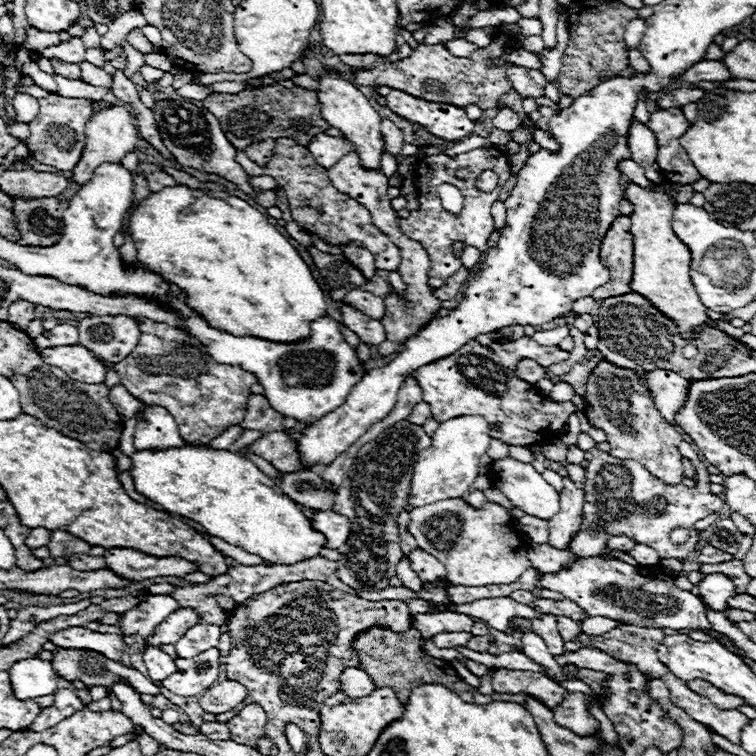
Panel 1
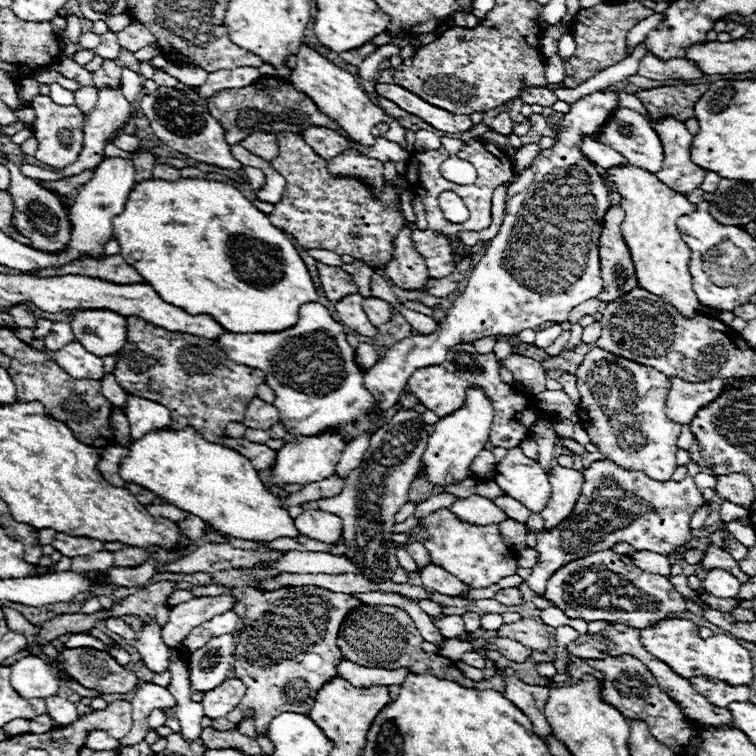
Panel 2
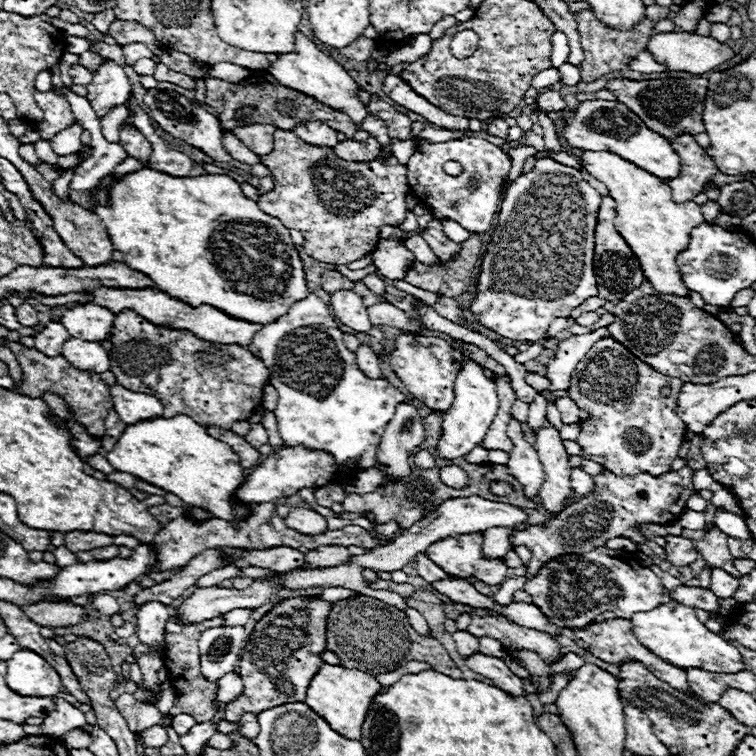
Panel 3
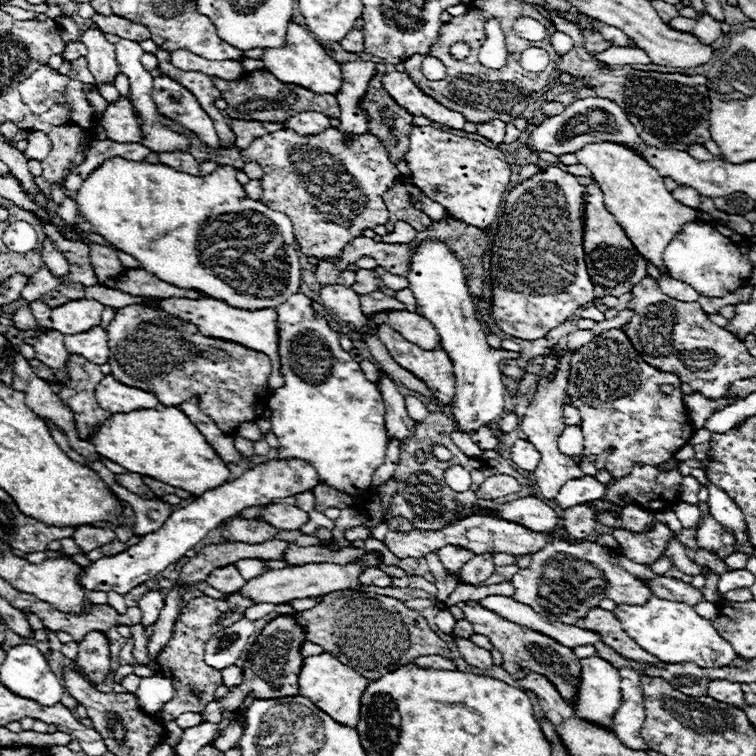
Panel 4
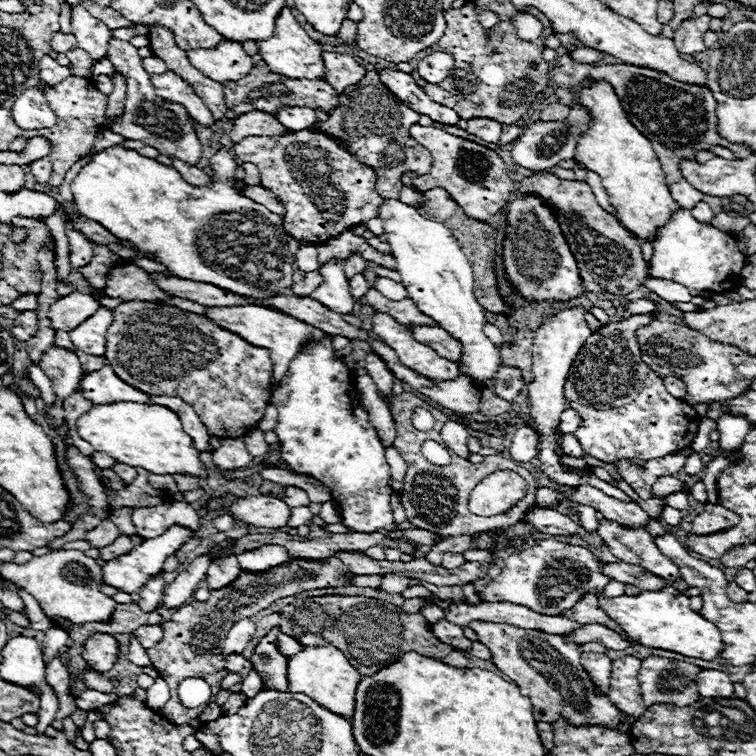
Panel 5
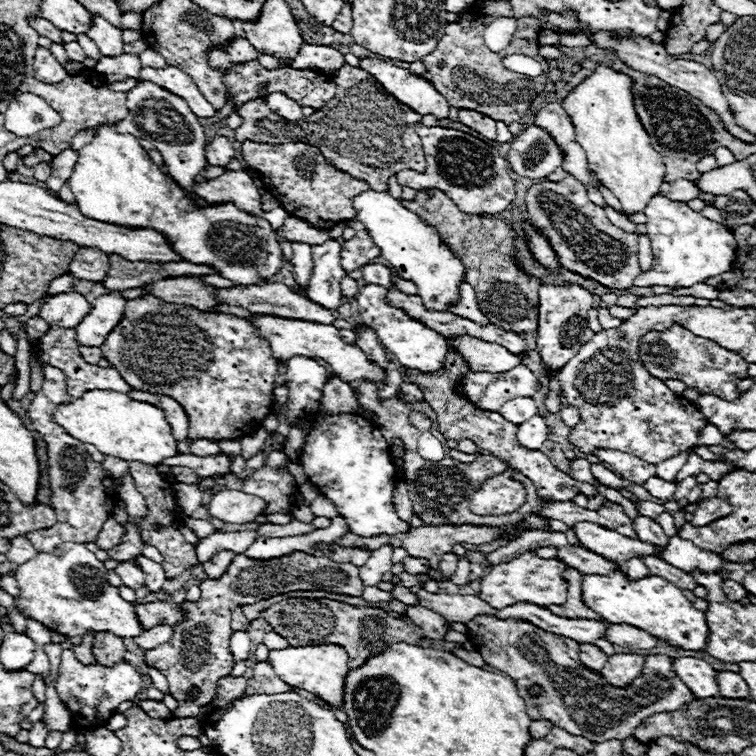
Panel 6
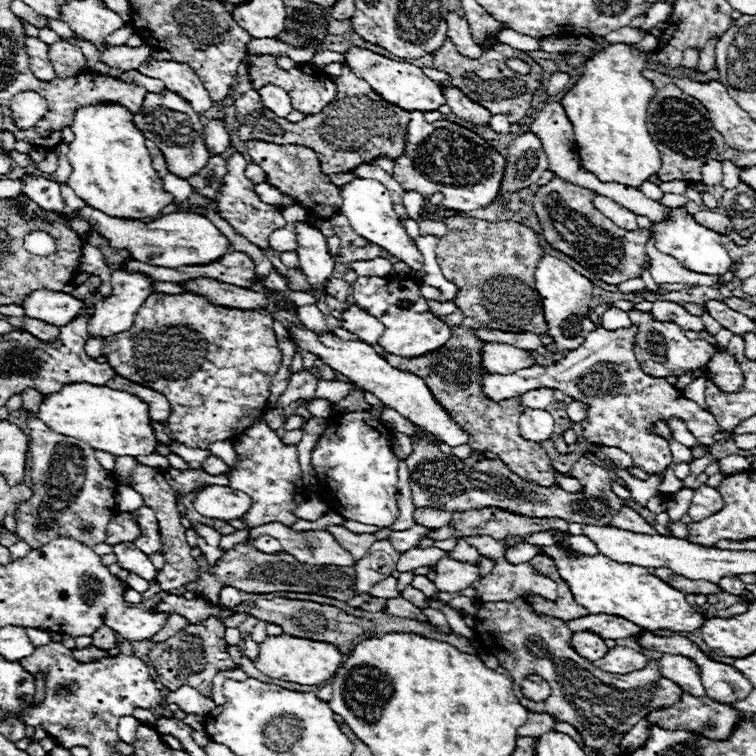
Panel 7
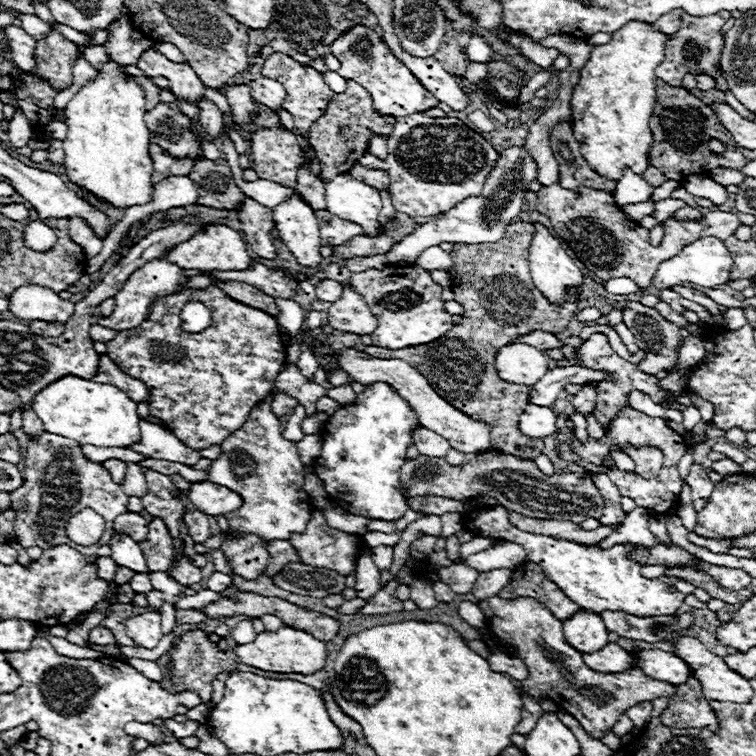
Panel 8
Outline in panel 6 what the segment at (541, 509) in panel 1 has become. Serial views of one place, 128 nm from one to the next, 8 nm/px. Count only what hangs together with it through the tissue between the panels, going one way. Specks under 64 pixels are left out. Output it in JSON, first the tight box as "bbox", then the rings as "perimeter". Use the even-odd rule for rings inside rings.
{"bbox":[516,416,548,450],"perimeter":[[[532,416],[528,422],[518,426],[516,440],[526,448],[526,450],[540,450],[546,436],[548,436],[548,426],[542,416]]]}

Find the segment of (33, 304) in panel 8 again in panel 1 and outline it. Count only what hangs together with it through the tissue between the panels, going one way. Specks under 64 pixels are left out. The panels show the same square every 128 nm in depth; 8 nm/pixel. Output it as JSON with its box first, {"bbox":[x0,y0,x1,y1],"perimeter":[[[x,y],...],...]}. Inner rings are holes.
{"bbox":[78,316,138,364],"perimeter":[[[90,316],[78,326],[78,342],[114,364],[136,348],[138,338],[138,322],[130,316]]]}

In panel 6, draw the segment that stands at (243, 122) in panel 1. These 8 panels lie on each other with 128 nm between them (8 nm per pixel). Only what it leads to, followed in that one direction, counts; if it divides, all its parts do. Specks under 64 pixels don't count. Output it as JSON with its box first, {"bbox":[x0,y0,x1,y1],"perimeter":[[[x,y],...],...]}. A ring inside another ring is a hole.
{"bbox":[224,60,336,110],"perimeter":[[[256,60],[232,68],[228,74],[224,74],[224,86],[228,96],[234,100],[236,106],[242,106],[248,100],[256,100],[256,98],[266,98],[268,94],[280,92],[292,100],[296,100],[300,106],[310,106],[314,110],[320,110],[328,104],[328,100],[332,100],[336,96],[336,84],[332,82],[332,78],[324,72],[316,72],[316,70],[294,70],[294,68],[276,68],[276,70],[268,70],[264,66],[260,66]]]}

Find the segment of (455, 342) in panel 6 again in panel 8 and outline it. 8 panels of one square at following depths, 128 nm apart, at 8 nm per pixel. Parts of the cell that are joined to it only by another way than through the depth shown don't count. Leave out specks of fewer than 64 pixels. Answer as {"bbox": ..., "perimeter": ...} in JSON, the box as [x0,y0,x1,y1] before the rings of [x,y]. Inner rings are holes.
{"bbox":[496,344,548,384],"perimeter":[[[508,344],[496,354],[498,376],[512,384],[536,384],[548,370],[548,358],[528,344]]]}

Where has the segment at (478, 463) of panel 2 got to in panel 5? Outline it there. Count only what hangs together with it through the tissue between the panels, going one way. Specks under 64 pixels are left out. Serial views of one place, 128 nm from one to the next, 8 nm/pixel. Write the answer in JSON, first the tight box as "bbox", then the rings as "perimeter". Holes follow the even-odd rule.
{"bbox":[442,422,472,458],"perimeter":[[[446,422],[444,432],[442,432],[442,438],[444,438],[446,446],[448,446],[454,454],[458,454],[458,456],[462,456],[462,458],[468,458],[468,456],[472,454],[472,452],[468,450],[470,434],[468,434],[468,430],[466,430],[462,424],[458,424],[458,422]]]}

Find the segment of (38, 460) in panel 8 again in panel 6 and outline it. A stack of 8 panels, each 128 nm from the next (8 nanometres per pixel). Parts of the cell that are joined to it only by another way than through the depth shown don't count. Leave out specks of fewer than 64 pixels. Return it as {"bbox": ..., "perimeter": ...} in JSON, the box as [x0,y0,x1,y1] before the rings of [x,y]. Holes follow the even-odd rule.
{"bbox":[28,366,118,552],"perimeter":[[[46,366],[44,368],[46,382],[36,392],[36,398],[32,400],[28,408],[28,416],[32,420],[34,430],[38,436],[46,442],[48,448],[48,480],[52,488],[52,508],[56,510],[58,522],[56,528],[48,528],[44,532],[32,532],[28,540],[34,544],[38,552],[52,552],[52,548],[64,544],[64,542],[94,542],[104,520],[112,516],[114,504],[118,502],[116,484],[112,476],[104,470],[100,462],[94,462],[80,440],[72,438],[62,426],[52,422],[52,414],[60,404],[72,402],[72,396],[66,392],[66,376],[60,372],[60,368]]]}

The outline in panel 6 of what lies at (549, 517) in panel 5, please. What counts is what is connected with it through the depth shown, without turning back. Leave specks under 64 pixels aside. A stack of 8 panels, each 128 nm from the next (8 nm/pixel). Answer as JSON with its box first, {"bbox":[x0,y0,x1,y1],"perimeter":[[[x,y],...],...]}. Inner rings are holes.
{"bbox":[572,522,658,562],"perimeter":[[[578,522],[572,528],[578,536],[578,542],[586,550],[592,550],[592,552],[596,552],[608,560],[626,562],[626,560],[638,558],[642,554],[658,554],[650,544],[646,544],[642,540],[630,540],[630,538],[620,536],[618,532],[606,530],[598,524]]]}

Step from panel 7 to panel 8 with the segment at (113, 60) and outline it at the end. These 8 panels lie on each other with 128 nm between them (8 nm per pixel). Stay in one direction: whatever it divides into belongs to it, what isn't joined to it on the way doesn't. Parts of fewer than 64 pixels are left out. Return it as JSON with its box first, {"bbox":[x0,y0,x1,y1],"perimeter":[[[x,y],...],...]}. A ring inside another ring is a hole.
{"bbox":[104,18,154,64],"perimeter":[[[120,18],[116,20],[116,24],[110,24],[108,26],[110,30],[110,38],[108,42],[104,44],[110,60],[114,60],[116,64],[136,64],[142,56],[142,52],[146,52],[148,48],[154,46],[154,42],[148,42],[148,40],[142,40],[142,42],[132,42],[130,36],[132,36],[132,24],[128,18]]]}

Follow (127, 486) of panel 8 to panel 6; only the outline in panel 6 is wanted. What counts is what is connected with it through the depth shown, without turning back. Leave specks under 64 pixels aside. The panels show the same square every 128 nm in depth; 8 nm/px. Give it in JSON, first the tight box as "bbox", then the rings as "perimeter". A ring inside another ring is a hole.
{"bbox":[102,456,130,478],"perimeter":[[[106,456],[104,462],[102,462],[102,466],[110,472],[112,478],[120,478],[120,476],[130,468],[130,462],[126,462],[126,460],[116,460],[116,458],[112,458],[112,456]]]}

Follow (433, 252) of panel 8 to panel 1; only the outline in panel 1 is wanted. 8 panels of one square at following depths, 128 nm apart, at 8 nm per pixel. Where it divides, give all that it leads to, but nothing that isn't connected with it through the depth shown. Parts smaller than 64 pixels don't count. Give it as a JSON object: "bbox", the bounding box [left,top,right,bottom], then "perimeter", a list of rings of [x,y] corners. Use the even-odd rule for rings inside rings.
{"bbox":[408,416,490,508],"perimeter":[[[460,416],[446,420],[432,434],[432,446],[426,452],[420,452],[414,464],[414,476],[410,484],[408,504],[420,508],[444,498],[460,498],[476,480],[480,458],[486,454],[490,444],[488,422],[484,416]]]}

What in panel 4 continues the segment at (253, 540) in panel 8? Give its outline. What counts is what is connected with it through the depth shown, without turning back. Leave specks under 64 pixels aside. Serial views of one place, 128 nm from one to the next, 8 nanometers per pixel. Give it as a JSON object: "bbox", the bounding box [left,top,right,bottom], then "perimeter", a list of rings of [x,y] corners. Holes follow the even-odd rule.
{"bbox":[158,594,250,720],"perimeter":[[[232,594],[232,596],[228,596],[226,602],[214,600],[210,596],[192,598],[180,610],[180,616],[178,616],[176,626],[174,626],[174,634],[172,634],[168,646],[158,656],[160,674],[164,678],[168,678],[174,686],[174,698],[170,702],[166,702],[164,708],[162,708],[162,716],[166,720],[176,720],[184,712],[202,714],[204,706],[214,700],[214,692],[222,684],[222,678],[220,678],[220,672],[216,672],[216,668],[208,668],[202,660],[204,640],[208,640],[208,636],[216,634],[220,628],[226,628],[228,624],[234,624],[236,620],[242,620],[244,608],[248,608],[248,606],[250,606],[248,600],[244,600],[240,594]]]}

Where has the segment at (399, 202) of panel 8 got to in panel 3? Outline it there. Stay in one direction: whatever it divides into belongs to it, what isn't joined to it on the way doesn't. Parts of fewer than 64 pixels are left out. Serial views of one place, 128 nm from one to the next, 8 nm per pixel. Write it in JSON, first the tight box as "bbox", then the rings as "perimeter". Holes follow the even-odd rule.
{"bbox":[406,138,510,234],"perimeter":[[[466,138],[466,140],[448,140],[448,142],[420,142],[406,164],[410,190],[420,198],[434,218],[454,220],[470,232],[484,234],[498,214],[500,204],[500,184],[510,172],[510,158],[494,144],[484,138]],[[448,160],[460,162],[466,172],[462,176],[448,176],[442,170],[442,164]],[[450,202],[456,202],[458,208],[452,208]]]}

